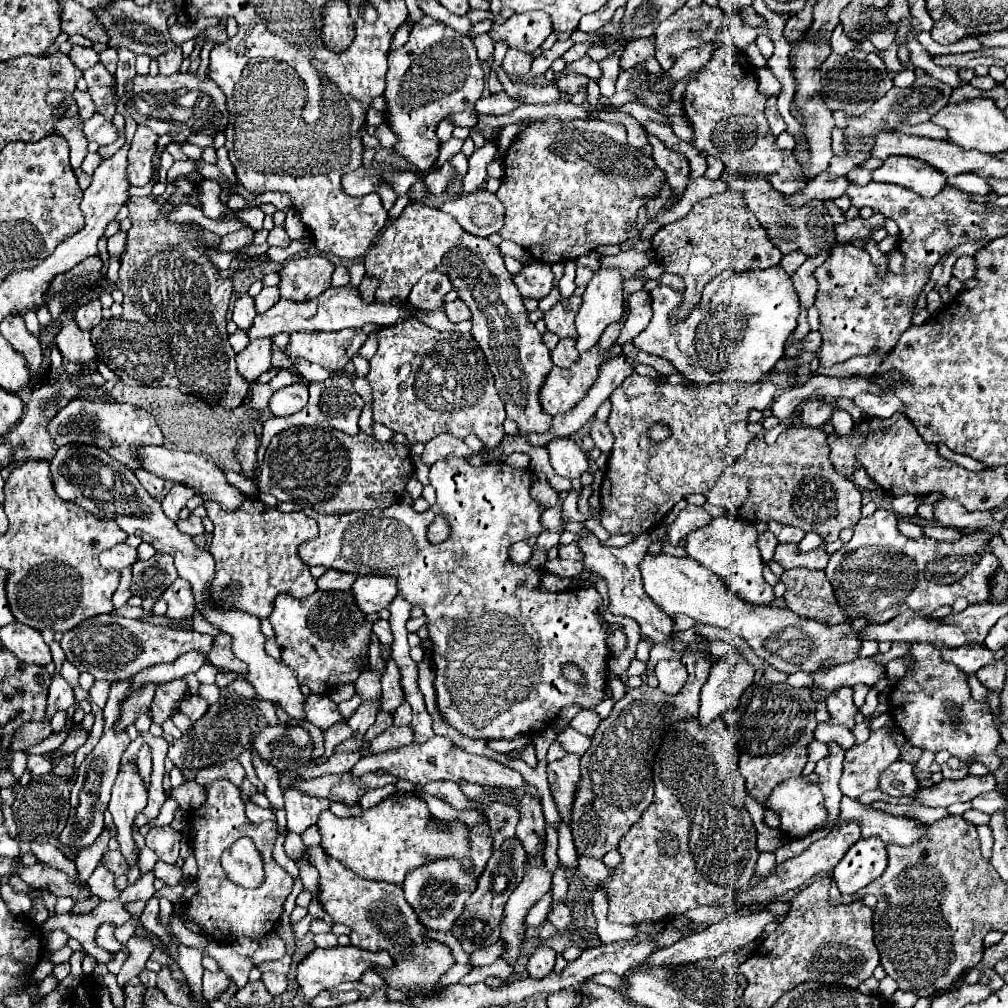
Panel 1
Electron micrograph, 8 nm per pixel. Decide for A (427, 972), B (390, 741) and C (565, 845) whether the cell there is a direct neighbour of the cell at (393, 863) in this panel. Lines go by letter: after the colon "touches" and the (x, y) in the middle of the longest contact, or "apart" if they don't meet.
A: touches (355, 872)
B: apart
C: apart

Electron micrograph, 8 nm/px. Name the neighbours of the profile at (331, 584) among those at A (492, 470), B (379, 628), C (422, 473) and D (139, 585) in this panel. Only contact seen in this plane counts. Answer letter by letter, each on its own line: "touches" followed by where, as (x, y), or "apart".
A: touches (342, 571)
B: apart
C: apart
D: apart

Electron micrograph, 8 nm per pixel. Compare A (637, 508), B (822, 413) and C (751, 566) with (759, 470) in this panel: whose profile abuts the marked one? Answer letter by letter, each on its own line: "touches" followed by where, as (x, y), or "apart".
A: touches (730, 465)
B: touches (811, 426)
C: touches (740, 518)

